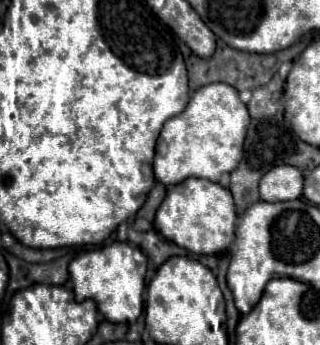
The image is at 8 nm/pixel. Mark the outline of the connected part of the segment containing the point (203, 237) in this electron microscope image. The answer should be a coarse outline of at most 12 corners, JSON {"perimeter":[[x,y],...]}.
{"perimeter":[[188,177],[168,189],[154,225],[190,253],[234,241],[232,193]]}

